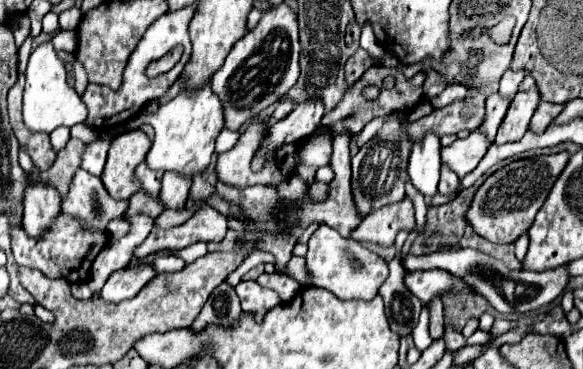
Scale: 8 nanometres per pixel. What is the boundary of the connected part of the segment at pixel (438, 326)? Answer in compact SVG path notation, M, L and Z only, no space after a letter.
M441 298L429 302L431 306L431 326L429 326L429 332L431 332L431 338L437 340L443 336L445 332L445 320L443 320L443 304L441 304Z

